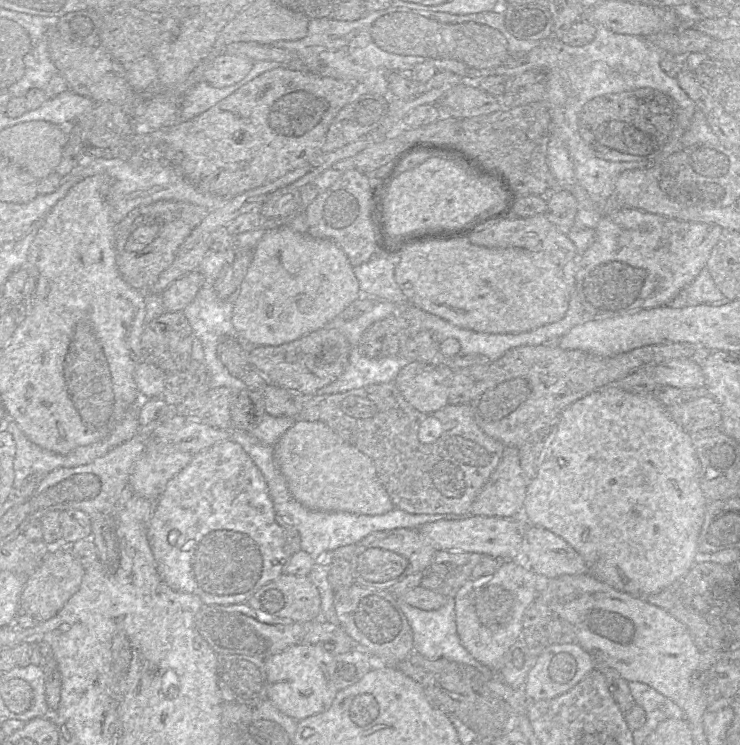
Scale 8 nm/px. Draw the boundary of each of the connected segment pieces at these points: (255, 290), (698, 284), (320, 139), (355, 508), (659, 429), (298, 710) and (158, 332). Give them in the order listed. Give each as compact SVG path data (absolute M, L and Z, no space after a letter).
M289 226L266 230L233 304L236 331L256 346L279 346L323 328L362 296L353 268L332 240L314 238Z
M707 266L701 270L693 282L684 288L669 304L670 306L698 305L721 301L723 293L716 286Z
M278 67L267 70L237 89L204 113L150 132L130 136L133 156L165 160L199 191L232 199L303 167L322 153L328 129L338 112L360 95L367 94L358 83L322 76L307 70Z
M297 419L275 443L275 461L296 501L313 511L347 512L362 515L381 515L394 509L394 505L378 479L372 460L356 447L344 441L337 433L320 421Z
M617 387L604 388L572 403L560 414L556 432L536 476L529 481L522 518L563 538L586 562L589 574L614 589L633 596L646 597L677 584L699 560L698 537L704 523L708 500L700 487L701 464L693 436L683 430L667 413L666 407L653 394L638 394Z
M300 643L265 660L267 698L296 721L328 710L338 692L334 684L335 655L320 646Z
M182 311L163 312L145 323L141 335L142 360L166 373L188 369L195 335Z

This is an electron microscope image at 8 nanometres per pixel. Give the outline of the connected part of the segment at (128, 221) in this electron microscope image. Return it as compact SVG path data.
M164 200L132 210L115 230L116 264L123 280L140 291L147 291L172 264L187 237L208 214L206 208L195 204Z

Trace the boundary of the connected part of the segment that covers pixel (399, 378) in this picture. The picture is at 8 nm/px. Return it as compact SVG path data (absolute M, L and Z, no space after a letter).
M411 362L397 374L394 383L404 399L423 413L448 405L448 393L455 371L443 365Z

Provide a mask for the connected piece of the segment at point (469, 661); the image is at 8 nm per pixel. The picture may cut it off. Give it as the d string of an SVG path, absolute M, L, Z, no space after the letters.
M451 595L448 602L437 610L425 611L413 607L398 598L399 606L406 616L413 632L414 652L430 660L446 659L456 663L469 665L483 674L486 680L498 677L491 669L482 665L463 647L457 634L455 618L455 602Z

